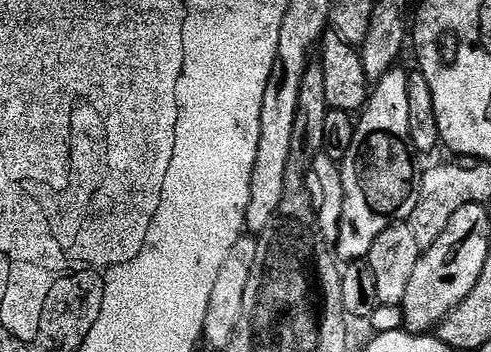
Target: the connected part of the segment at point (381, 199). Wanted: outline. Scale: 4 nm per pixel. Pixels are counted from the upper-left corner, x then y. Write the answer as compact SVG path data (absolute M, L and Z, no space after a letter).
M399 65L382 72L372 84L365 105L356 116L347 149L339 156L343 193L341 223L335 234L338 260L364 260L375 237L402 210L412 191L415 155L409 141L408 88L409 75Z

